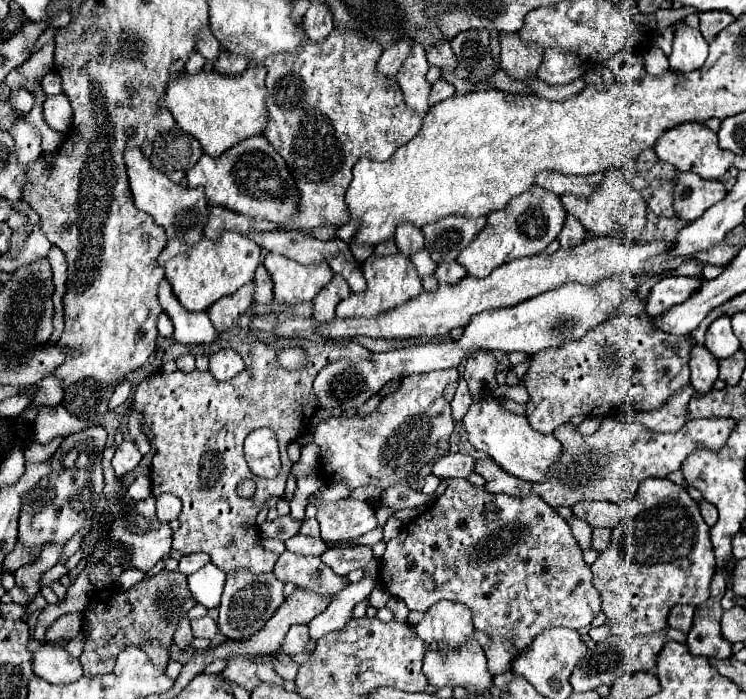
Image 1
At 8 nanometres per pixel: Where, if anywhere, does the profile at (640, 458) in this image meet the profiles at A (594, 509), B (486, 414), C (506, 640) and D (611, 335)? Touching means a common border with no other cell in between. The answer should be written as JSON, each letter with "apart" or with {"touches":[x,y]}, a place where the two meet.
{"A":{"touches":[596,500]},"B":{"touches":[526,479]},"C":{"touches":[518,496]},"D":{"touches":[559,425]}}

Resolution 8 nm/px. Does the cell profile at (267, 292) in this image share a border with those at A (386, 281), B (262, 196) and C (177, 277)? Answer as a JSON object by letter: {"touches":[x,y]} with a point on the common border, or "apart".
{"A":"apart","B":"apart","C":{"touches":[255,270]}}

